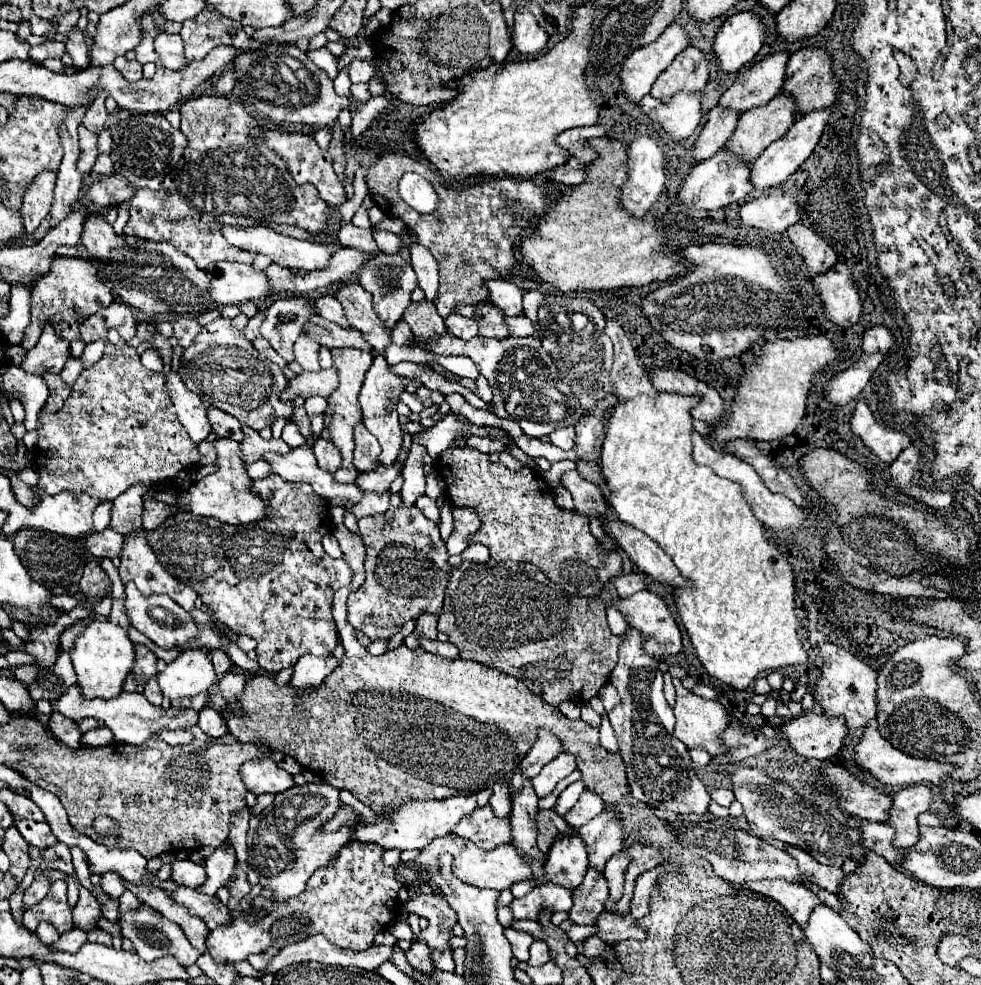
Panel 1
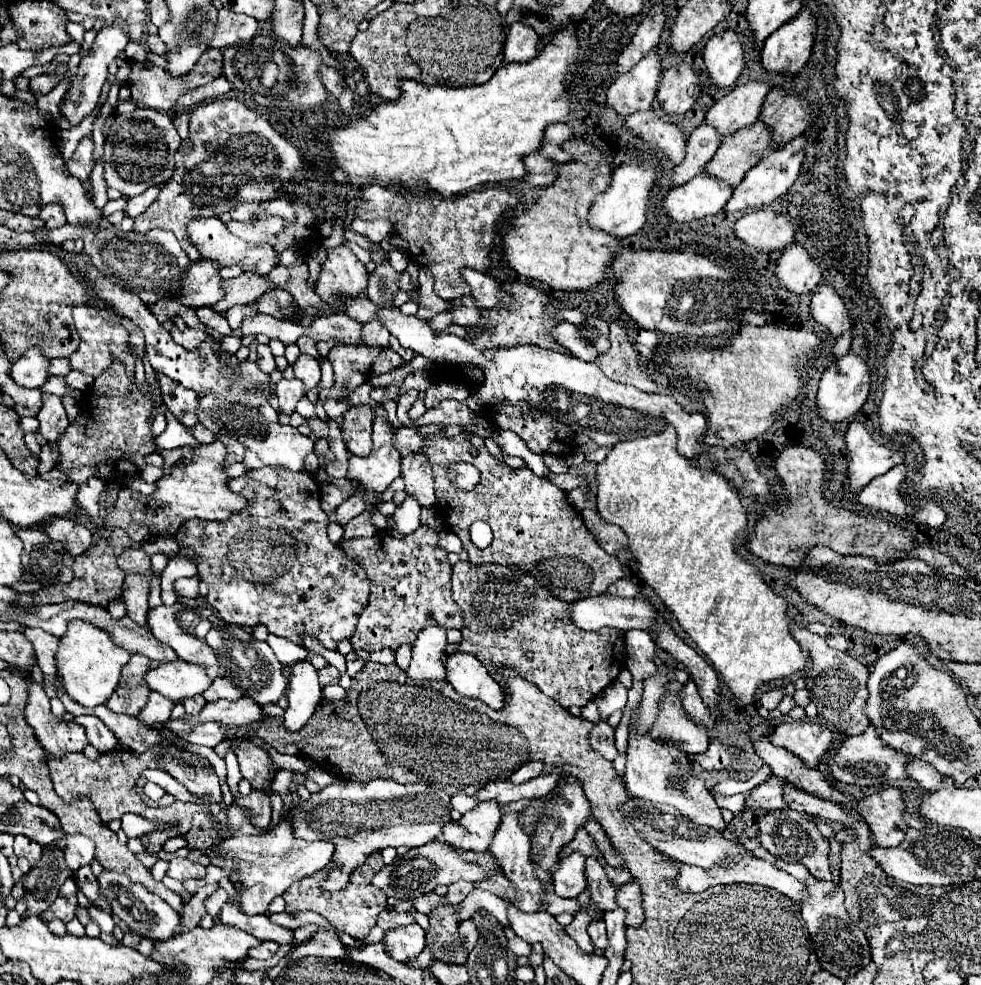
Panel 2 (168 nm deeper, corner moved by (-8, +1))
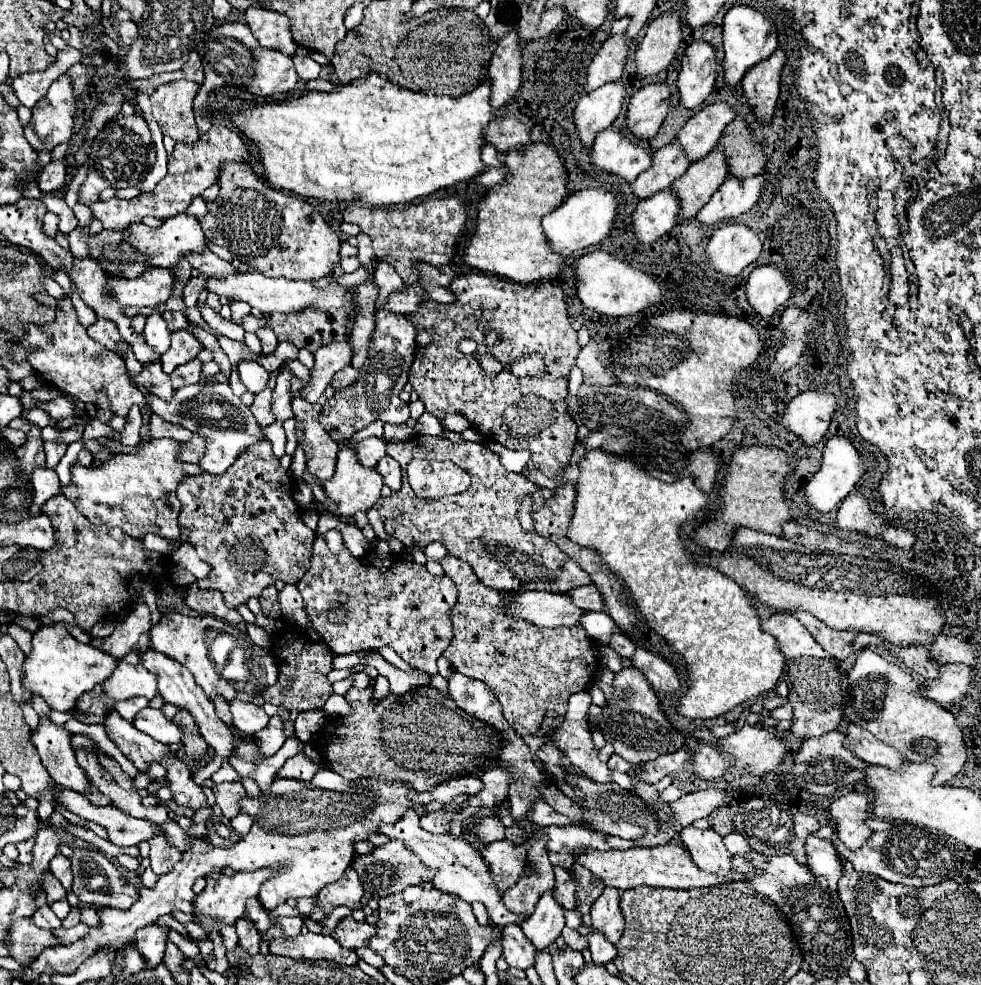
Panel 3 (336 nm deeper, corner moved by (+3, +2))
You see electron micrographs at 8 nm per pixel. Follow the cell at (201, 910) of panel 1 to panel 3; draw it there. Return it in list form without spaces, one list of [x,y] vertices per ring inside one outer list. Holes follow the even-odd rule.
[[[299,934],[295,938],[273,938],[269,942],[273,956],[289,956],[293,960],[333,960],[339,964],[357,964],[359,956],[353,950],[343,948],[333,936],[325,934]]]

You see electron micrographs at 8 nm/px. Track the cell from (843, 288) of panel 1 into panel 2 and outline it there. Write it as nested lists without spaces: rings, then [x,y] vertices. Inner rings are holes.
[[[820,285],[812,295],[810,317],[824,325],[832,333],[832,337],[838,339],[838,343],[852,341],[852,319],[848,315],[848,309],[844,307],[844,301],[830,285]]]

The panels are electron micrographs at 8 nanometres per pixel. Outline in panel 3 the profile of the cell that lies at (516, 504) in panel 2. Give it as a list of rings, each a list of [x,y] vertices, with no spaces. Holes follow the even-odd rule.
[[[415,434],[411,440],[405,442],[389,442],[387,444],[387,454],[391,458],[395,458],[399,462],[403,475],[403,488],[399,492],[393,492],[389,498],[381,498],[375,508],[379,510],[381,518],[393,518],[395,520],[395,536],[407,546],[411,548],[413,544],[417,546],[427,546],[429,542],[443,542],[447,546],[447,550],[455,556],[465,560],[473,572],[477,574],[477,578],[489,586],[489,588],[499,588],[499,590],[507,590],[507,592],[533,592],[533,590],[543,590],[543,592],[553,592],[553,594],[567,594],[571,588],[579,588],[579,586],[587,586],[591,584],[591,576],[579,568],[579,564],[575,564],[553,540],[547,540],[543,536],[539,536],[537,532],[527,532],[521,528],[519,518],[517,518],[517,504],[521,502],[523,496],[527,494],[537,494],[539,488],[525,478],[523,474],[515,474],[509,472],[499,456],[495,452],[491,452],[487,446],[483,444],[475,444],[475,442],[461,442],[461,444],[451,444],[449,440],[441,438],[441,436],[421,436]],[[413,458],[429,458],[429,460],[449,460],[459,464],[461,468],[465,468],[471,474],[471,486],[467,488],[467,494],[457,494],[457,496],[445,496],[439,500],[425,500],[419,498],[413,488],[409,486],[406,480],[407,462]]]

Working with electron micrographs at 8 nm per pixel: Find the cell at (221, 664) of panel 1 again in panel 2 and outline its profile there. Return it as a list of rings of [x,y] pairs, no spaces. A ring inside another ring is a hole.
[[[218,677],[218,681],[214,681],[214,683],[202,693],[202,697],[204,697],[208,703],[218,701],[218,699],[238,699],[238,697],[242,697],[242,695],[244,695],[242,689],[234,687],[234,685],[230,683],[230,679],[224,679],[224,677]]]

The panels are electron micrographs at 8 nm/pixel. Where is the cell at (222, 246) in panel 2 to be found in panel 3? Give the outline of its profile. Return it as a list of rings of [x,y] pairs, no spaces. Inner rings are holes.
[[[179,214],[179,216],[167,218],[159,228],[149,228],[141,222],[141,224],[131,224],[129,230],[131,230],[129,242],[149,258],[147,262],[151,266],[159,266],[159,268],[173,268],[179,264],[179,260],[185,260],[187,254],[193,254],[193,252],[201,254],[207,248],[207,238],[203,234],[199,220],[189,214]]]

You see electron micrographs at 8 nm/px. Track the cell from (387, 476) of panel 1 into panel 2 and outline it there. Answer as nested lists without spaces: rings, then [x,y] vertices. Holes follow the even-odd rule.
[[[364,489],[364,495],[352,495],[352,497],[348,497],[348,499],[336,509],[336,521],[338,521],[338,525],[344,527],[352,517],[359,515],[359,513],[361,514],[366,508],[366,501],[378,505],[378,503],[380,503],[378,497],[380,497],[378,493],[366,493],[366,489]]]

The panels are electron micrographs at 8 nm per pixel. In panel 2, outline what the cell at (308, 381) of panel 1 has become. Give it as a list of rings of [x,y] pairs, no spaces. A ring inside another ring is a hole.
[[[280,379],[276,383],[276,399],[278,399],[278,413],[284,415],[292,415],[296,401],[300,401],[304,397],[304,389],[302,389],[302,381],[298,379]]]

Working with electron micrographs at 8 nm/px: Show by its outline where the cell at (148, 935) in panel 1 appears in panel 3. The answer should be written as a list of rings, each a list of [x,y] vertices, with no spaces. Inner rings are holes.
[[[79,848],[71,856],[71,870],[73,870],[73,892],[83,904],[99,904],[99,906],[111,906],[119,910],[131,908],[135,900],[139,900],[137,888],[125,880],[121,870],[109,862],[101,852],[89,850],[89,848]]]

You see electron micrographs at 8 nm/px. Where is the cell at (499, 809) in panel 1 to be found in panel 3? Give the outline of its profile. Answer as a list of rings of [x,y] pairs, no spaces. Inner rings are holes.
[[[579,926],[579,932],[589,940],[589,950],[593,954],[595,964],[607,964],[617,956],[617,948],[593,926]]]

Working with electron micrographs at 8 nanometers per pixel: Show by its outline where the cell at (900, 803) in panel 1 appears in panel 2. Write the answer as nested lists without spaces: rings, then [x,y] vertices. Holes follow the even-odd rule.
[[[896,787],[882,789],[856,803],[858,813],[870,825],[870,839],[878,847],[898,847],[904,839],[908,825],[902,819],[904,813],[902,793]]]

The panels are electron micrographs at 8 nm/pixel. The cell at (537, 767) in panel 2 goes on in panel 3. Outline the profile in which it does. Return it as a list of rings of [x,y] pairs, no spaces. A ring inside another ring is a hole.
[[[495,766],[491,770],[487,770],[483,776],[483,790],[477,794],[477,796],[471,796],[469,802],[463,806],[475,806],[475,808],[491,808],[491,806],[497,806],[501,802],[507,800],[509,796],[509,786],[513,784],[513,778],[511,778],[511,770],[505,770],[503,766]]]

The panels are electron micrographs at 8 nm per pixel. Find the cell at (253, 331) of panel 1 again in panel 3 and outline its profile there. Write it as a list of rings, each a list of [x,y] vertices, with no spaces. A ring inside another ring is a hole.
[[[191,360],[185,366],[179,366],[173,374],[171,374],[171,382],[175,388],[181,386],[189,386],[201,380],[201,370],[203,370],[203,362],[201,360]]]

